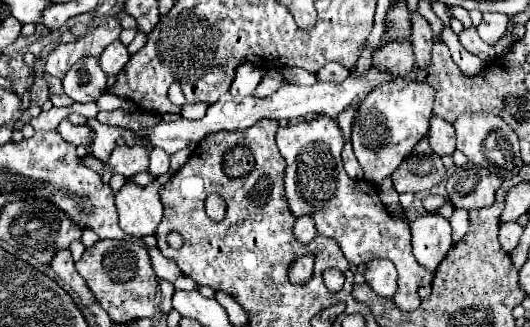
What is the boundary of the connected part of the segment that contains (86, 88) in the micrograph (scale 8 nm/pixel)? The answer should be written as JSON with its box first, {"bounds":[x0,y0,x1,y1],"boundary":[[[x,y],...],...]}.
{"bounds":[62,58,106,102],"boundary":[[[80,58],[62,78],[62,86],[74,102],[94,102],[106,90],[106,76],[98,58]]]}

